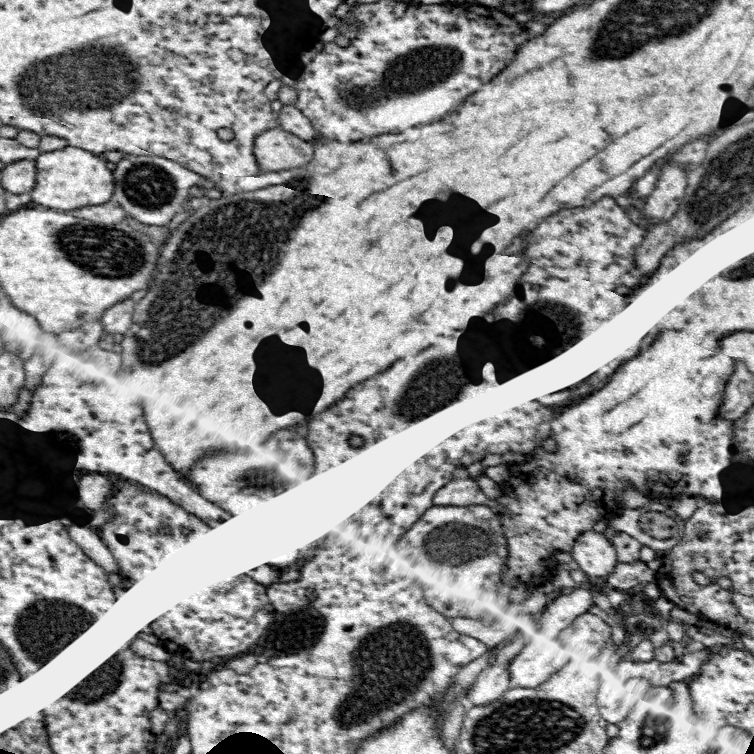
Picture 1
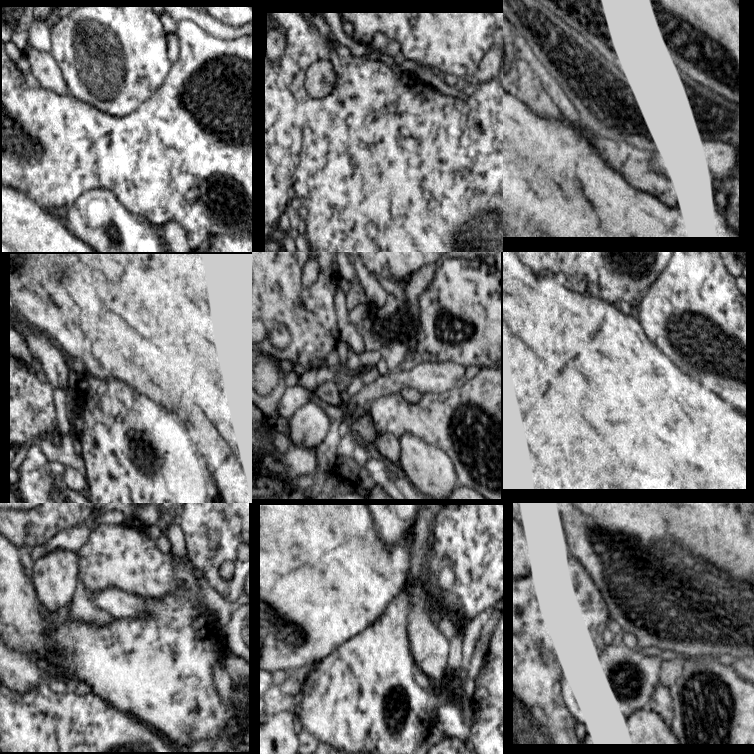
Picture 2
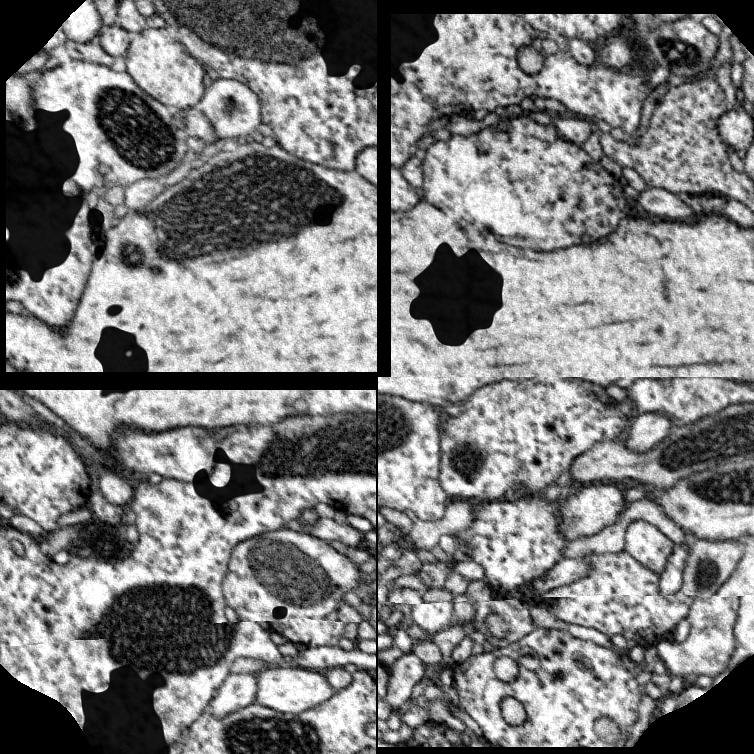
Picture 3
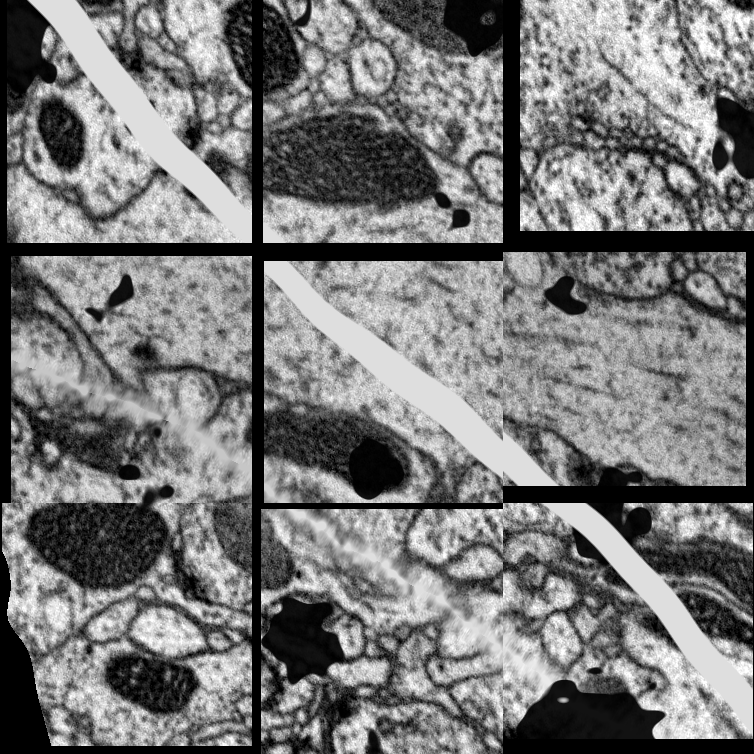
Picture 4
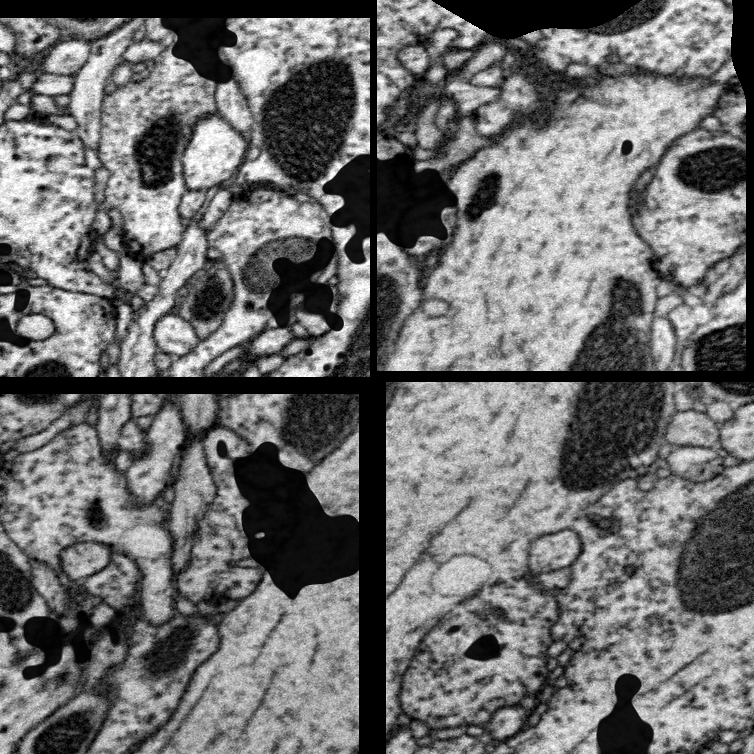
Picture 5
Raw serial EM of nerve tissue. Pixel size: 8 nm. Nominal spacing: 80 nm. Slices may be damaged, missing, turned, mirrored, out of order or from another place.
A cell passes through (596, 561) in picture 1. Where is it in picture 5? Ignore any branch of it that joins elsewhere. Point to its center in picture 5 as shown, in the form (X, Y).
(172, 334)

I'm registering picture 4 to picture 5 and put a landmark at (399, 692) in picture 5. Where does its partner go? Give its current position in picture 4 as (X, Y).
(643, 297)

